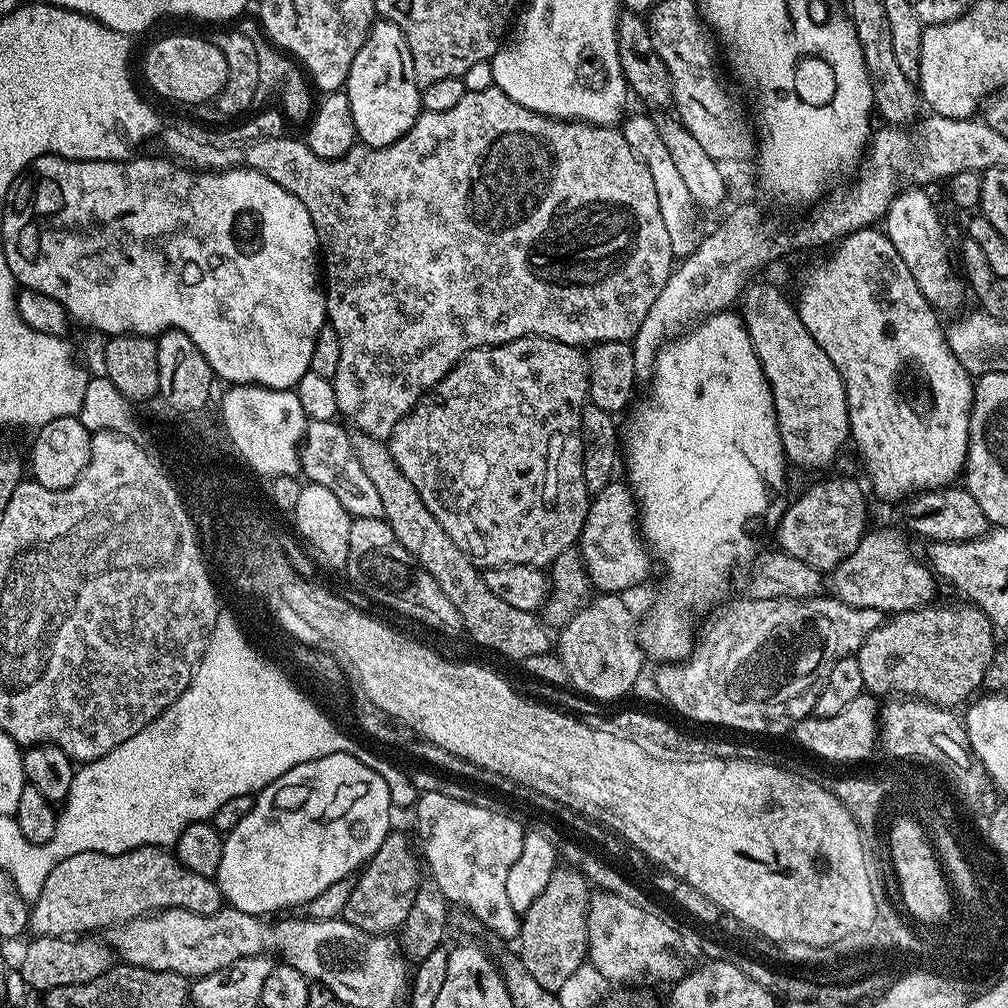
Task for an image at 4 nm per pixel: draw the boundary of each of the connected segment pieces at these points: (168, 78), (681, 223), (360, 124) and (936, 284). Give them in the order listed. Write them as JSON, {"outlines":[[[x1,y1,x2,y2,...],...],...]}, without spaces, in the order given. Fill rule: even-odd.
{"outlines":[[[164,36,148,48,144,56,144,76,160,96,177,100,180,104,200,104,203,100,215,101,216,95,226,86,226,58,211,40,200,36]],[[636,114,632,118,625,119,622,124,622,131,626,142,630,143,630,148,647,169,654,181,654,188,658,195,658,208,661,211,662,220,666,230,669,231,671,250,675,257,683,258,690,255,698,245,700,231,698,232,698,209,690,197,690,190,687,189,686,182,675,167,674,158,670,155,670,150,662,141,661,132,657,130,656,120,642,114]],[[377,19,374,27,368,32,368,42,358,54,354,54,352,74,348,78,346,91,352,100,354,126,358,133,359,143,369,144,371,148,385,148,392,141,402,138,414,126,418,115,418,89,415,78,410,75,410,57,406,38,400,35,399,28,389,20]],[[915,186,901,190,890,202,889,212,882,221,882,228,890,242,894,242,894,250,902,254,902,262,906,262,910,274,914,274,914,282,918,282,918,290,922,290,932,307,941,313,952,312,963,302,966,288,954,267,953,257,952,260,948,257,948,244,944,241,940,218,926,193,928,192,923,187]]]}

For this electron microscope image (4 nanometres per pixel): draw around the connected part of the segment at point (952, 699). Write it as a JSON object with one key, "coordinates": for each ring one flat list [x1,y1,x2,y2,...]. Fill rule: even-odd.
{"coordinates":[[933,602,909,612,889,615,882,626,866,638,866,642,855,653,858,666,862,669,865,693,879,698,911,698,937,704,940,708,959,709,959,704,971,701,981,691,987,668,998,649,998,636,990,618,971,602,962,604,940,604]]}

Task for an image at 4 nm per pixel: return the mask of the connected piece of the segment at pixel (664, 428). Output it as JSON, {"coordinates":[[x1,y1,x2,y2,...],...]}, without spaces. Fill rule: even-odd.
{"coordinates":[[714,313,661,348,650,373,652,393,635,405,636,413,622,444,626,460,628,456,626,483,638,505,640,534,672,579,656,609,638,628,641,648,656,662,683,662,692,655,694,635,688,608,695,606,696,596,688,588,718,587,748,548,744,532,775,529,790,503,783,492,789,465,776,425,770,382,764,377,762,362,758,362,743,319,734,313]]}

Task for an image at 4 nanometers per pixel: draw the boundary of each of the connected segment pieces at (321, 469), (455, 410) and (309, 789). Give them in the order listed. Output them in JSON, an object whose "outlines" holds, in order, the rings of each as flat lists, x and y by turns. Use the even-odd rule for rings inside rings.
{"outlines":[[[336,420,308,421,304,442,300,446,300,471,307,483,326,486,326,490,331,490,334,498,338,498,338,502,342,502,354,518,383,517,382,498,374,482,370,482,366,470,362,470,362,462,358,462,349,429,343,423]],[[523,336,492,348,470,350,437,383,420,403,415,404,394,426,391,436,387,437,388,452,394,462,410,478,414,490,422,498,426,510,450,534,450,538,467,554,472,563,481,570,504,568,507,564,530,564,548,566,562,550,573,547,580,539,580,531,588,513,590,493,586,478,582,474,584,439,580,433,580,410,589,403,588,398,588,357,575,344,563,344,548,336]],[[353,753,326,754,326,758,302,762,298,766,294,766,294,770,286,770,286,774,282,774,282,778,270,782,262,791,255,793,250,814,246,814,246,818,242,818,242,822,238,822,238,826,234,826,234,830,230,830,224,836,222,862,218,862,218,870,214,879,220,888,220,893,224,895,225,901,231,907,242,910,251,916,264,918,269,914,283,913,280,912,283,908,296,908,299,904,300,907,306,906,314,898,318,898,318,894,322,894,322,890,334,886,334,882,342,882,342,878,352,876,363,869,369,858,380,849,389,832,393,831,392,815,394,815,392,795,386,782]]]}

